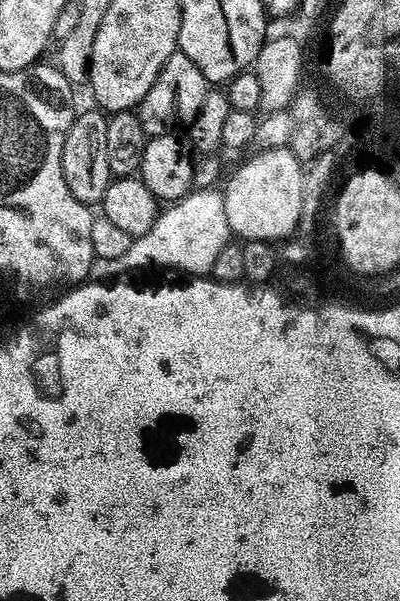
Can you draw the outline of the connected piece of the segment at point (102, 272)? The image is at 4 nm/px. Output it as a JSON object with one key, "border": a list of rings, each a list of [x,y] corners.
{"border":[[[217,188],[199,189],[186,194],[180,201],[175,201],[169,207],[163,208],[159,212],[156,223],[152,223],[152,227],[148,231],[144,231],[144,235],[133,238],[128,247],[128,251],[124,251],[124,255],[120,255],[120,259],[95,259],[90,268],[90,277],[94,279],[114,279],[117,273],[122,273],[125,269],[150,269],[155,265],[158,269],[179,269],[182,273],[190,273],[186,275],[206,275],[209,274],[212,262],[216,259],[216,255],[220,255],[220,251],[224,251],[224,247],[231,244],[232,234],[228,227],[228,215],[226,214],[226,198],[221,192],[217,193]]]}

